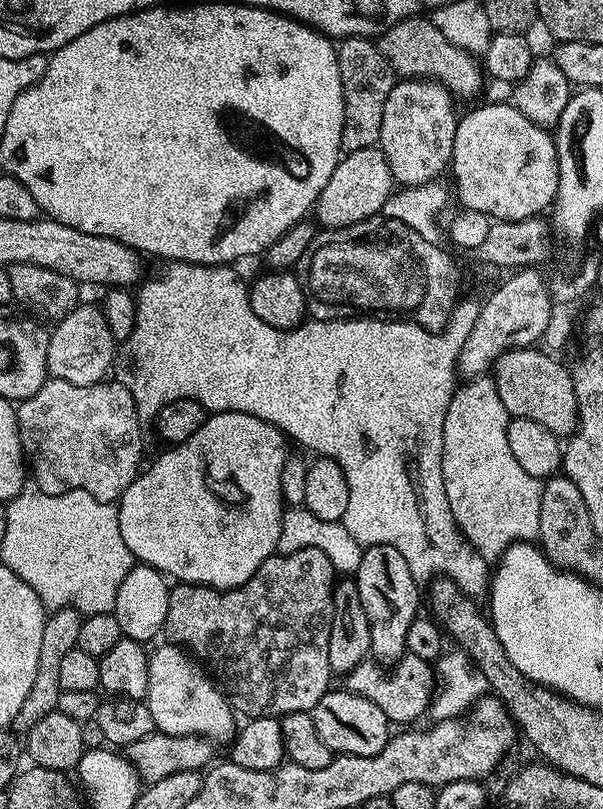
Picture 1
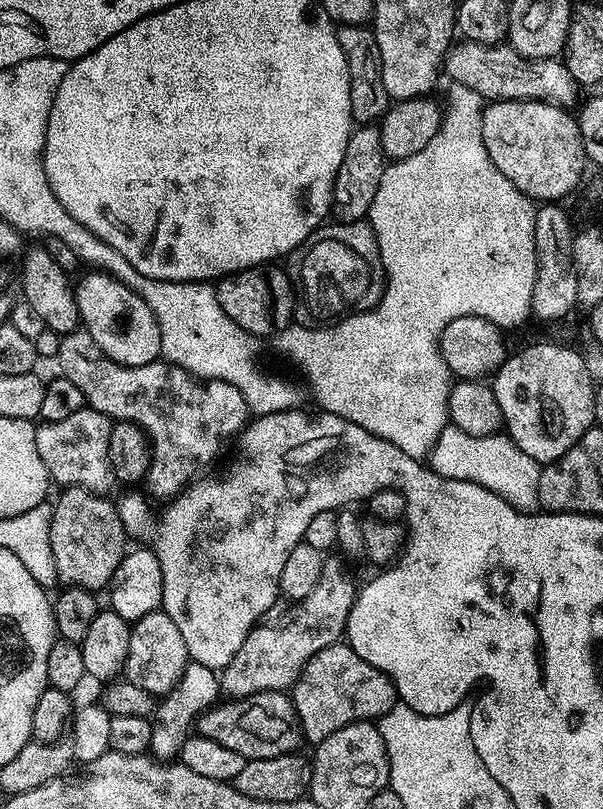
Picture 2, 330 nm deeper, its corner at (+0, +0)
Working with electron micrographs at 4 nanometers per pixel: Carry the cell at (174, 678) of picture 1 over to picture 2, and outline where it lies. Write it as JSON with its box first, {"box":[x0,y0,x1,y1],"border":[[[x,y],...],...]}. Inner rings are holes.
{"box":[123,610,189,696],"border":[[[163,610],[144,615],[142,619],[133,623],[130,649],[123,671],[127,683],[141,686],[155,696],[168,695],[175,689],[189,662],[182,634],[179,633],[178,626],[174,625],[173,619]]]}

